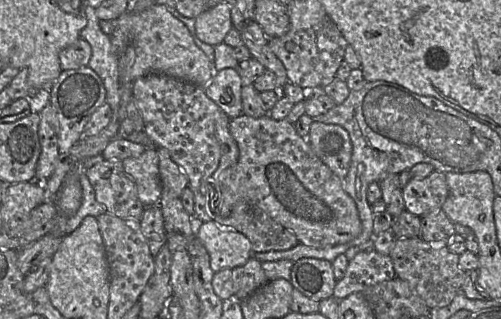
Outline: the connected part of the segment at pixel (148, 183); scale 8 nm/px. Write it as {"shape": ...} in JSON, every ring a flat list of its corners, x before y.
{"shape":[[147,147,139,157,122,161,124,170,135,183,138,198,145,207,158,205,162,195,157,148]]}

